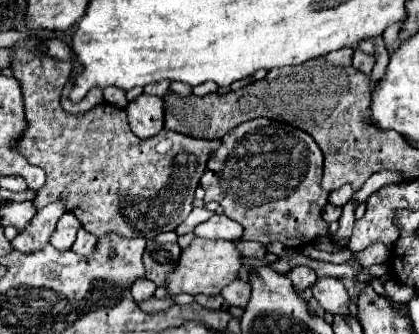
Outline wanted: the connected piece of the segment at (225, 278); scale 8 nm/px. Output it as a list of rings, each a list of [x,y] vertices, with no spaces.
[[[196,237],[188,249],[182,251],[176,269],[168,275],[168,291],[170,293],[190,293],[190,295],[220,295],[220,291],[238,279],[238,271],[242,269],[242,253],[236,249],[232,241],[206,241]]]

